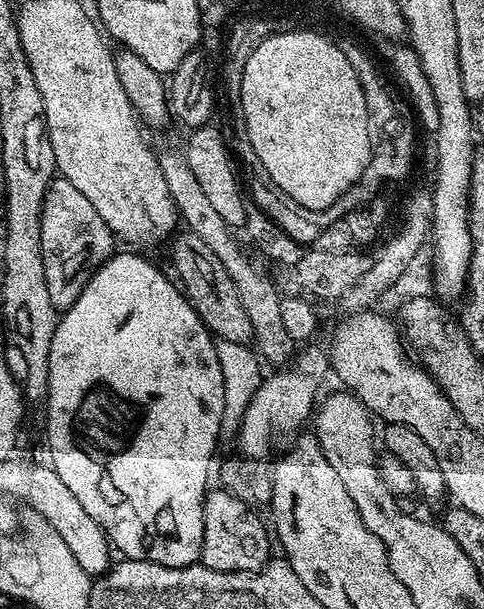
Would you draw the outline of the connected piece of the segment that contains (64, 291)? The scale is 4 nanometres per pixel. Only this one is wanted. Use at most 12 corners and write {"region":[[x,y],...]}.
{"region":[[56,177],[40,249],[59,312],[115,254],[92,201]]}

